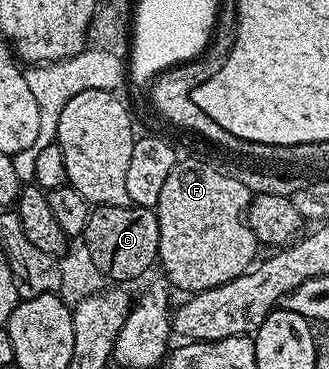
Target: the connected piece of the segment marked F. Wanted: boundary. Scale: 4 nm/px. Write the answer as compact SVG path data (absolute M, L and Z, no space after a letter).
M182 159L167 174L155 209L159 222L157 259L165 271L164 279L174 289L184 294L211 290L254 267L259 245L247 219L250 199L250 190L242 182L201 160Z

